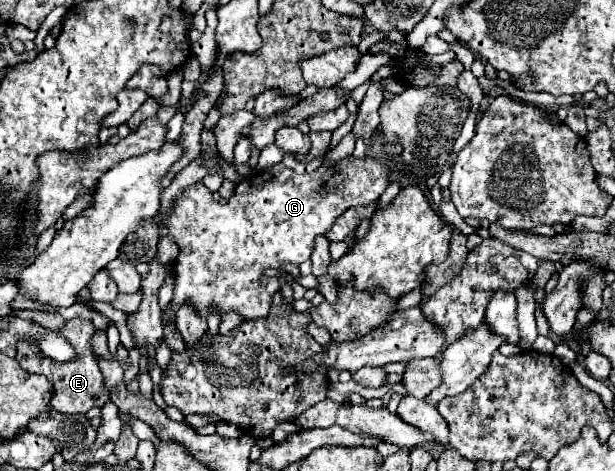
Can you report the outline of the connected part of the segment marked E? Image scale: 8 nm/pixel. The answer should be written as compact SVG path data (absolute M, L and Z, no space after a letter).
M69 320L65 324L61 334L75 346L75 352L77 352L77 358L71 362L55 362L51 358L45 358L33 344L29 344L25 340L19 340L19 344L17 344L16 360L21 364L21 368L31 374L41 374L47 380L53 380L53 386L55 386L53 408L61 414L85 414L93 406L101 408L109 400L109 392L105 390L101 370L97 368L95 352L89 346L93 332L95 332L95 328L89 320Z

